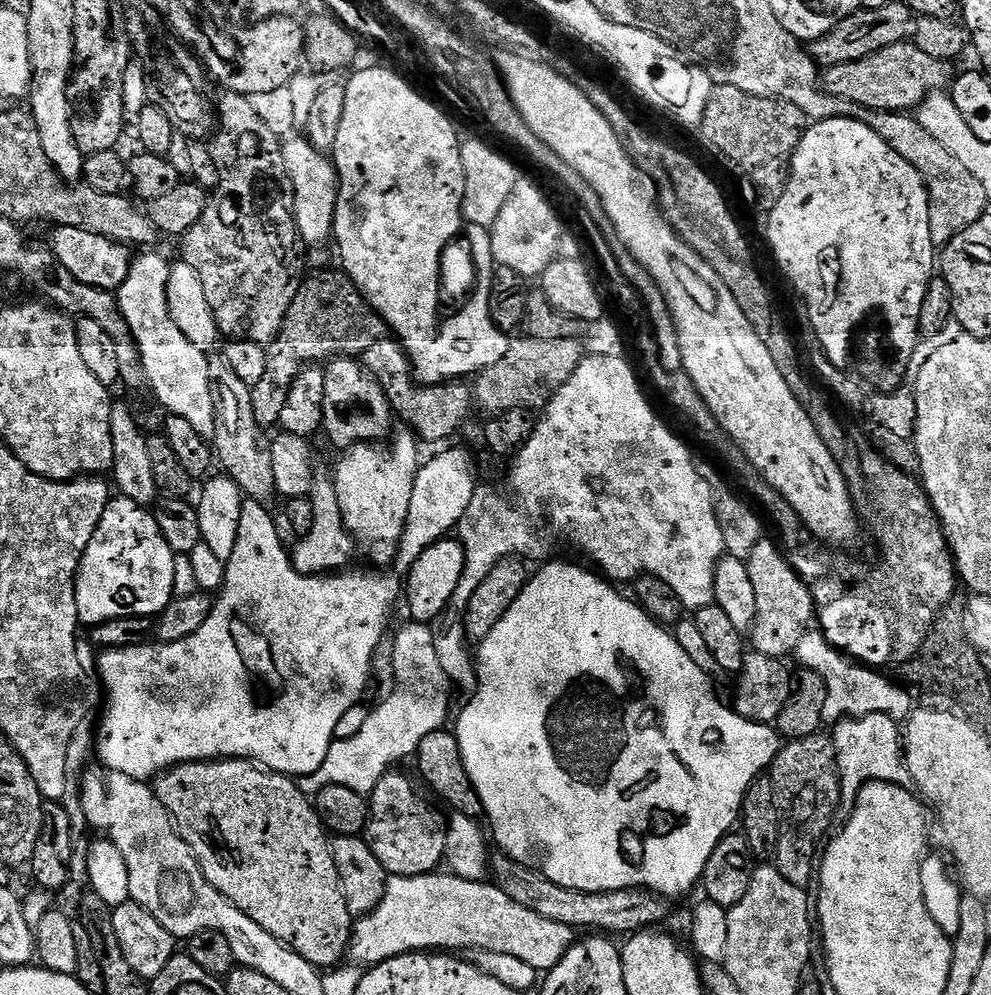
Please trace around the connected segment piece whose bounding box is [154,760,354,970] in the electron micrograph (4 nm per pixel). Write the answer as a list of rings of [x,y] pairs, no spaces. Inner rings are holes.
[[[199,760],[193,764],[177,764],[175,768],[169,768],[155,781],[154,791],[156,797],[162,802],[162,806],[172,816],[173,821],[182,829],[184,840],[195,854],[202,874],[210,882],[210,886],[214,886],[214,890],[218,890],[231,904],[238,906],[242,914],[254,918],[254,922],[258,922],[262,930],[274,934],[274,938],[278,938],[285,946],[302,954],[302,958],[306,958],[306,962],[310,962],[315,968],[331,970],[343,961],[340,960],[343,956],[345,959],[349,955],[354,918],[350,910],[346,910],[346,894],[342,894],[338,866],[334,866],[330,836],[324,823],[320,821],[313,801],[299,789],[293,777],[286,776],[282,772],[272,772],[264,765],[257,764],[255,760]]]

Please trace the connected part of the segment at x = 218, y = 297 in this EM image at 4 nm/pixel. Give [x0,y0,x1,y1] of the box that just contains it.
[182,91,302,346]

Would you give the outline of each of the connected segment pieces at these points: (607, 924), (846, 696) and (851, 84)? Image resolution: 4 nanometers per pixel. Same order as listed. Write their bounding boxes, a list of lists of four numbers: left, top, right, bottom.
[[490,854,673,938],[794,629,913,726],[822,42,949,113]]

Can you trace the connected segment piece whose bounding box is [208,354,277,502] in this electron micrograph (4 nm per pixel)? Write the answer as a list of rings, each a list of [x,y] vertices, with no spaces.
[[[216,354],[211,357],[208,361],[208,365],[210,366],[210,382],[212,383],[212,397],[214,398],[214,406],[216,407],[216,435],[214,437],[214,456],[218,461],[219,467],[220,464],[222,467],[223,475],[229,476],[235,484],[240,487],[241,493],[247,499],[250,500],[258,500],[261,502],[268,502],[268,499],[271,496],[275,497],[277,495],[276,491],[276,483],[274,482],[274,466],[272,465],[272,445],[270,443],[269,437],[267,436],[265,429],[261,428],[259,422],[254,418],[254,410],[252,409],[252,390],[249,385],[246,385],[242,382],[242,378],[238,378],[238,374],[234,374],[234,370],[230,370],[230,366],[225,362],[223,355]]]

